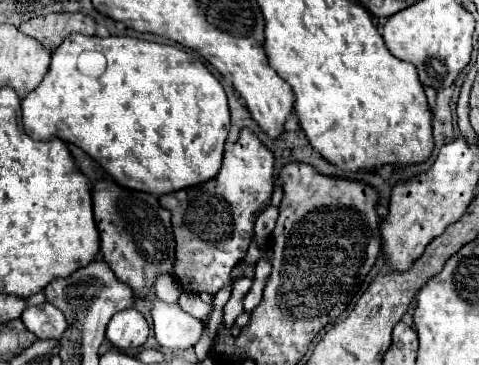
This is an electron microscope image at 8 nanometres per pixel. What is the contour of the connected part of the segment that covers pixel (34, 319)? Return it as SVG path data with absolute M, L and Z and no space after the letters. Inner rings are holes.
M51 303L27 307L21 315L21 321L39 339L61 339L61 335L67 329L67 321L63 313L55 309L55 305Z

